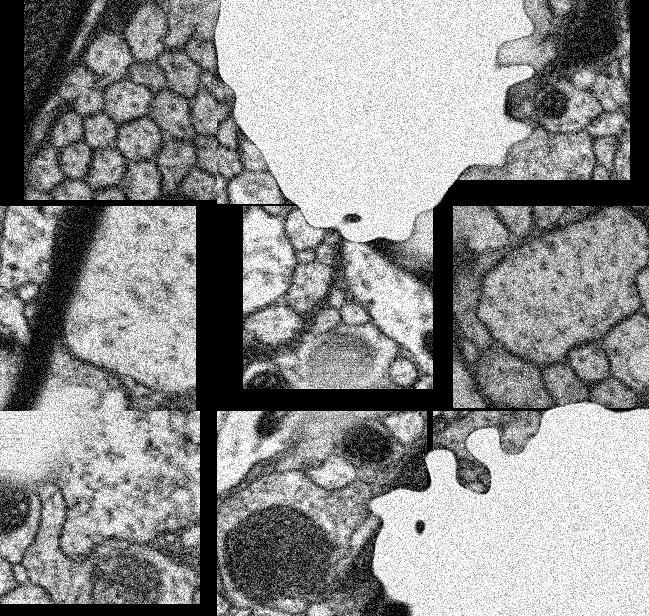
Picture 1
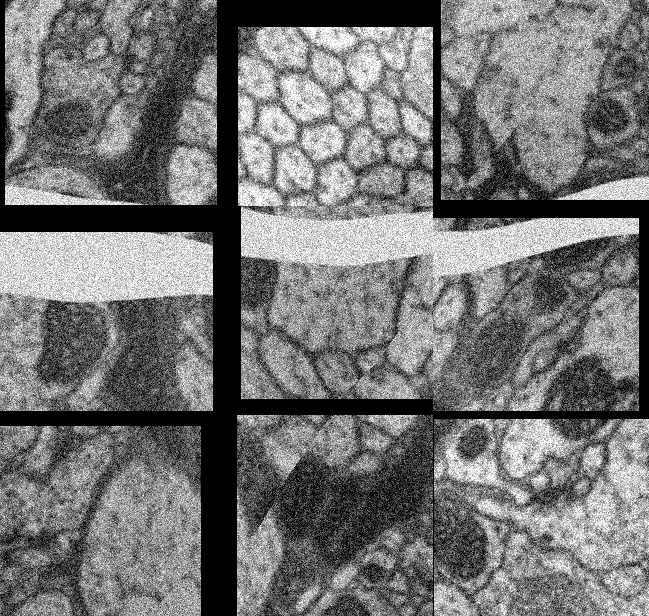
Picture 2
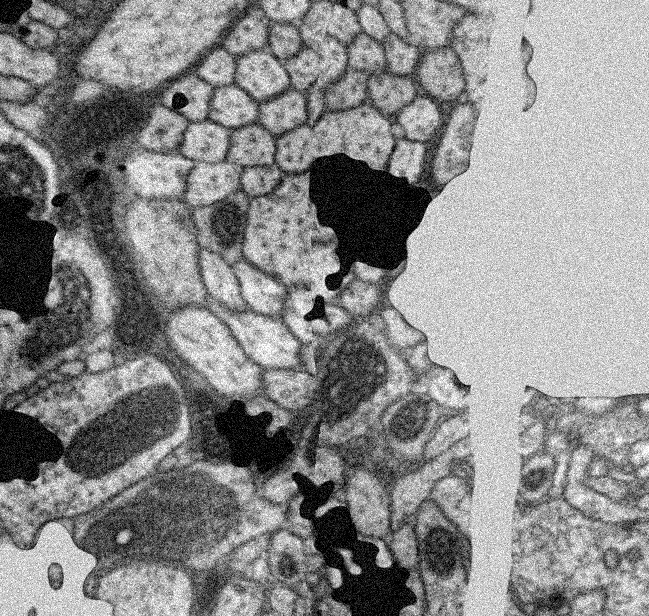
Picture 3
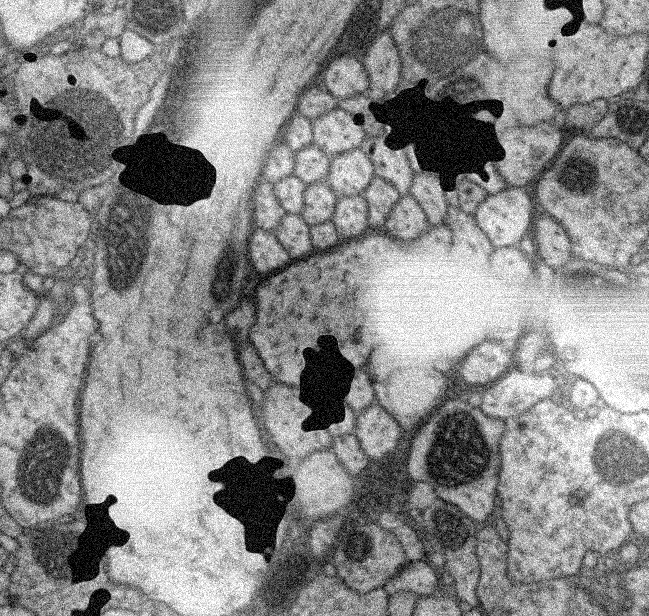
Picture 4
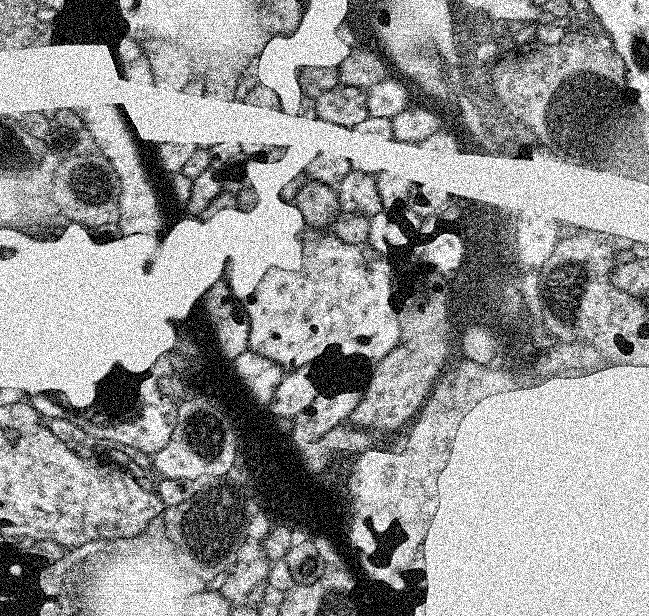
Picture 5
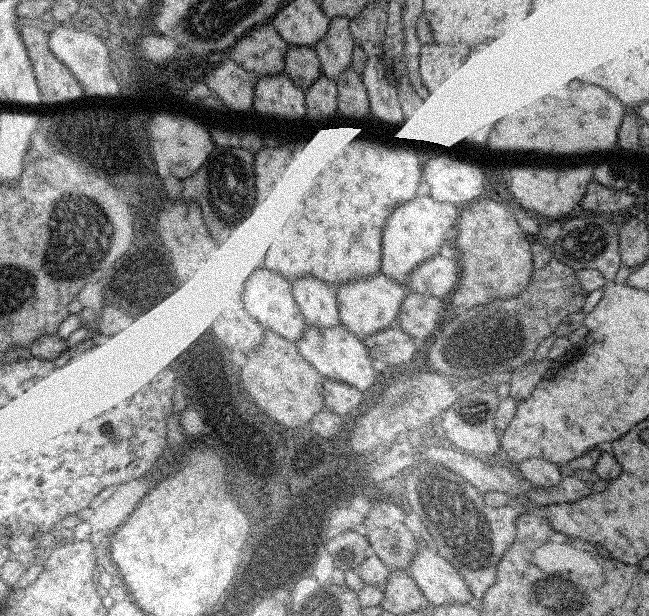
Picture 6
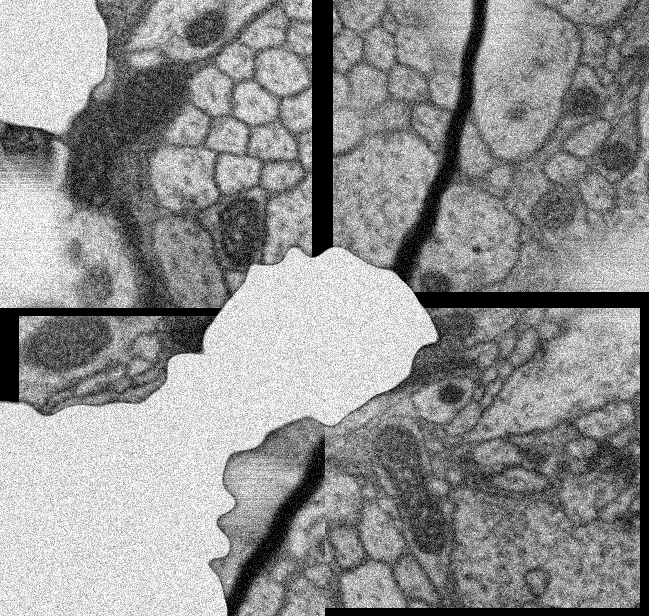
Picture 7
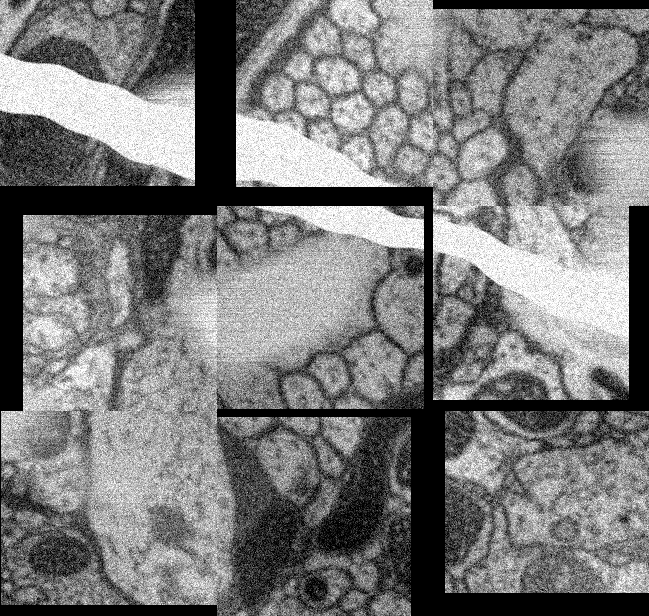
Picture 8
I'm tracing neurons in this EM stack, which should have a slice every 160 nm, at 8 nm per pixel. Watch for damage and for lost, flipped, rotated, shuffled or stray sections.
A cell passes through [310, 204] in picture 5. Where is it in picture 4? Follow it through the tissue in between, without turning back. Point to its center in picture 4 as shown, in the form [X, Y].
[349, 219]

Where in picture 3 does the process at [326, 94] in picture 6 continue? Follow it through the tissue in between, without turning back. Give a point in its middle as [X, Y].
[302, 70]

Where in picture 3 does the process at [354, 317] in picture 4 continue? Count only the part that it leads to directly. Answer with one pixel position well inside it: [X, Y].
[302, 232]

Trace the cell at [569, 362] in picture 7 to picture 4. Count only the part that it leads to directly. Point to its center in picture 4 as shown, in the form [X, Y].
[516, 391]

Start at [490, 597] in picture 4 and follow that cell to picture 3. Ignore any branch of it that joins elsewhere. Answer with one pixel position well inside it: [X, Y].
[552, 554]

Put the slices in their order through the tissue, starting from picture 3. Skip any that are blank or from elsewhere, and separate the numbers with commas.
3, 7, 6, 2, 5, 8, 1, 4

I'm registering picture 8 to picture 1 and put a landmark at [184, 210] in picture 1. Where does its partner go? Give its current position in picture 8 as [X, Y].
[209, 437]

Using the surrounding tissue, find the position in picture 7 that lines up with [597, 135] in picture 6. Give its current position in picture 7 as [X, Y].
[567, 57]

